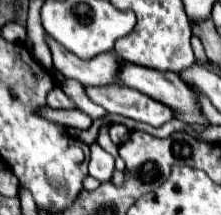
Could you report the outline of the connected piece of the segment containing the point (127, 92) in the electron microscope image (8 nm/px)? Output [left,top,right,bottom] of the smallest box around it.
[87,86,173,126]

